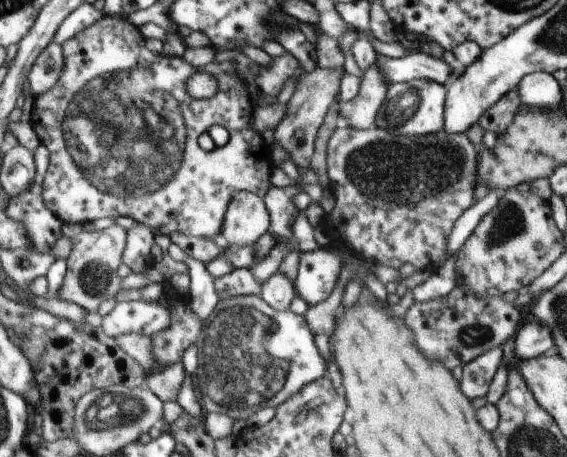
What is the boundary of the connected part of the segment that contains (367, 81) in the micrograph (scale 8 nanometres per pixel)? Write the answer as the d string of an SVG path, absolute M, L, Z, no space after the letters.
M378 66L369 67L360 78L356 97L346 103L339 101L334 104L339 112L341 125L354 129L371 129L375 126L380 104L388 91L387 87Z

